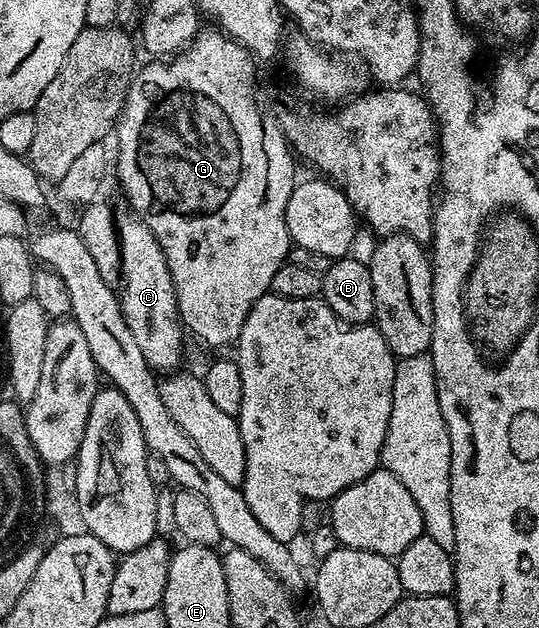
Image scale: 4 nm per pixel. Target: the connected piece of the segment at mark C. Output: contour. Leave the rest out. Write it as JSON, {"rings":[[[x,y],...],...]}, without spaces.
{"rings":[[[133,214],[119,215],[116,220],[118,249],[122,266],[120,269],[120,299],[124,322],[136,337],[141,353],[155,373],[170,374],[179,367],[182,360],[182,336],[184,325],[178,315],[178,299],[164,258],[160,242],[148,230],[148,226]]]}

